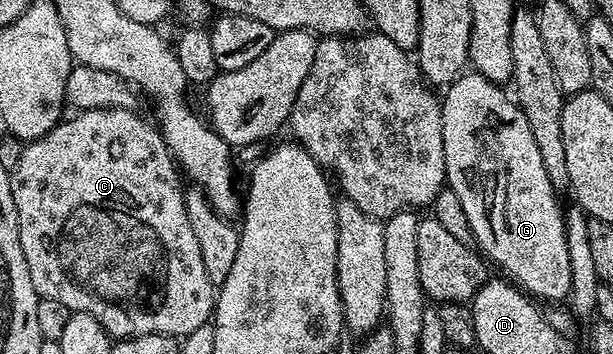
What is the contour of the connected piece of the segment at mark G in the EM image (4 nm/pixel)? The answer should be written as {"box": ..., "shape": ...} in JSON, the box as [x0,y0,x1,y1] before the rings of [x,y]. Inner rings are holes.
{"box":[440,73,570,301],"shape":[[[464,73],[443,92],[440,116],[446,183],[462,200],[462,210],[466,212],[466,221],[470,221],[475,246],[529,296],[537,300],[564,301],[570,293],[570,253],[566,253],[564,211],[556,200],[557,188],[552,187],[550,177],[546,177],[542,153],[538,153],[534,133],[530,133],[530,121],[526,121],[515,98],[504,90],[501,84],[491,83],[486,77]]]}

